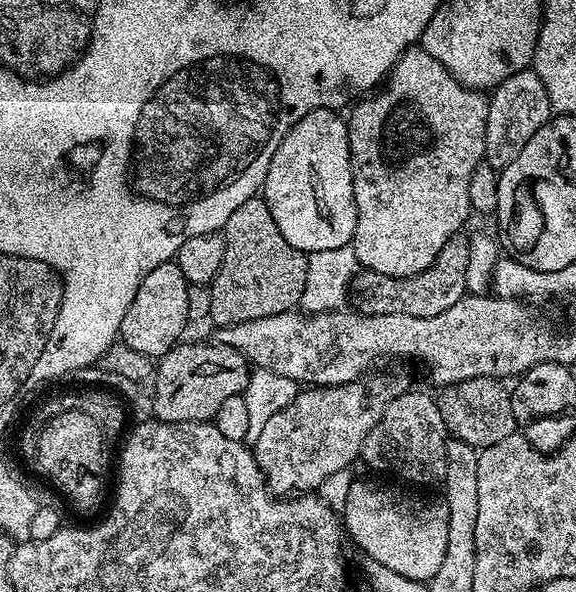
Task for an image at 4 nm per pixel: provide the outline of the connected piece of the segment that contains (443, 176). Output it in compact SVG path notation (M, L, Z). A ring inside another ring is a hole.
M412 47L400 55L382 88L350 110L351 117L346 118L347 134L353 195L359 212L353 246L363 269L394 277L417 275L434 265L441 247L464 228L463 220L472 212L470 179L474 169L484 160L483 152L489 149L488 100L486 92L470 89L453 79L429 51Z

